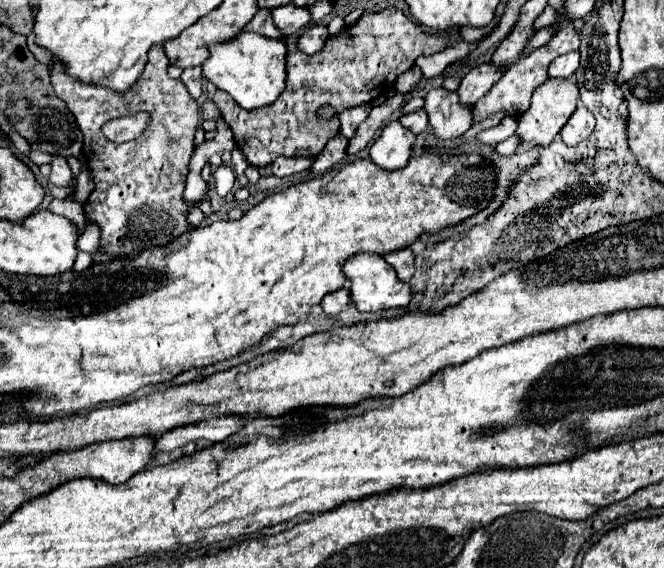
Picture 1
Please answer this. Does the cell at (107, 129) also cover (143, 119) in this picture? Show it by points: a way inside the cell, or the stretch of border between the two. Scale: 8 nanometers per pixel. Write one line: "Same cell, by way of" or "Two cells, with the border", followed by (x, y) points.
Same cell, by way of (125, 124)

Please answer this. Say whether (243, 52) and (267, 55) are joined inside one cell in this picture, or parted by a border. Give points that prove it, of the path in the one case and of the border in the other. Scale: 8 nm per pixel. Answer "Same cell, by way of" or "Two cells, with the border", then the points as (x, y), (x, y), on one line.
Same cell, by way of (256, 46)

